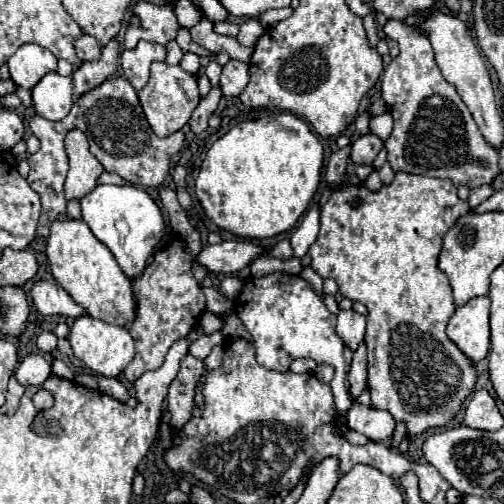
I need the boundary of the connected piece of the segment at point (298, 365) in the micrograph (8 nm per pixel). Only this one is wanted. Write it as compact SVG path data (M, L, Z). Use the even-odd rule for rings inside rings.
M299 358L292 362L289 370L295 373L312 373L316 367L317 364L314 360L310 358Z

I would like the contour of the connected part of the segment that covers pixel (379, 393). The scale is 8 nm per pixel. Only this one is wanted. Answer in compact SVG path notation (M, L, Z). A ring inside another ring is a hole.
M397 172L393 182L377 192L361 184L349 184L333 192L321 208L321 228L309 248L311 268L321 278L333 278L345 298L367 306L365 344L369 350L367 388L371 392L371 406L391 412L397 424L403 422L407 426L407 438L449 424L459 414L461 404L473 394L477 382L475 364L445 334L455 304L451 284L445 272L437 268L443 236L469 210L469 204L457 198L453 182Z

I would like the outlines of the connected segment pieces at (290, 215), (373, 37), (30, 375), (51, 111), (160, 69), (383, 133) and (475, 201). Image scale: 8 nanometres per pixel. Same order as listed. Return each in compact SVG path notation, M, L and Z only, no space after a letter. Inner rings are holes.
M273 114L233 126L207 152L195 194L205 214L241 238L271 238L295 226L319 188L323 146L309 124L291 114Z
M367 14L367 16L363 18L363 26L365 26L365 32L367 32L367 38L369 38L371 46L375 48L375 46L377 46L377 40L379 40L379 36L377 36L377 24L375 24L375 16L373 16L373 14Z
M27 354L15 370L15 378L23 386L41 386L49 378L49 374L51 362L41 354Z
M57 72L45 74L31 90L33 108L47 120L63 120L73 106L73 80L59 76Z
M155 62L155 64L151 64L151 78L149 78L147 86L143 90L139 90L139 102L141 102L141 108L145 112L149 126L153 128L153 132L159 138L171 136L173 132L181 130L189 122L193 110L199 104L197 78L193 74L187 74L185 70L181 70L181 66L169 66L165 62Z
M385 112L385 114L381 114L381 116L375 116L375 118L371 118L371 132L375 134L375 136L379 136L381 140L387 140L389 138L389 134L391 134L391 130L393 130L393 118L391 118L391 114L389 112Z
M483 184L483 186L479 186L479 188L473 188L471 194L469 194L469 204L471 204L471 208L477 208L477 206L479 206L481 202L485 202L493 192L495 192L495 190L493 190L489 184Z

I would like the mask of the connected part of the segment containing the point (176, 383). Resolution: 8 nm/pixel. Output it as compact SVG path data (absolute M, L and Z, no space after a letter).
M185 356L181 360L179 374L169 384L169 394L167 394L167 410L171 414L169 426L173 432L181 430L187 424L187 420L191 420L195 388L203 374L205 374L203 360L195 356Z

